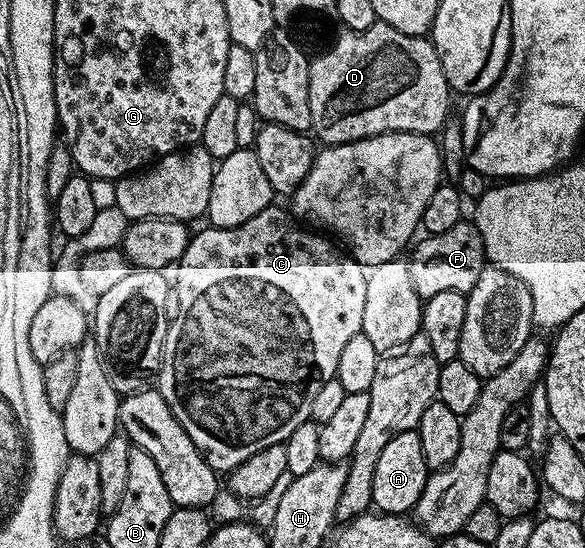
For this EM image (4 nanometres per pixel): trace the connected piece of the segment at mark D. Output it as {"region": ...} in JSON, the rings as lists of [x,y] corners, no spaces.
{"region":[[[376,23],[370,30],[361,32],[341,31],[331,46],[311,57],[310,118],[311,131],[321,145],[353,144],[356,140],[368,140],[371,136],[385,136],[387,132],[439,133],[449,119],[448,79],[442,70],[442,62],[431,39],[402,34],[389,24]]]}

